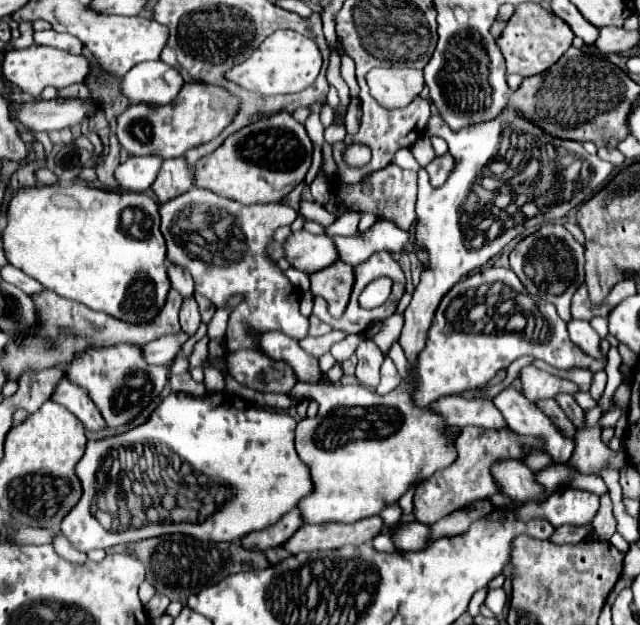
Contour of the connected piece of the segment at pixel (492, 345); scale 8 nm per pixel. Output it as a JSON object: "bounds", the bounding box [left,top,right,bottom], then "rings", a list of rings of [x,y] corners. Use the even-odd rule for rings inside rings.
{"bounds":[415,267,607,406],"rings":[[[491,267],[484,271],[477,272],[459,284],[445,296],[441,302],[433,326],[429,330],[429,340],[427,348],[419,354],[417,358],[417,390],[415,390],[415,402],[419,406],[429,406],[441,396],[449,394],[459,394],[465,390],[475,390],[487,384],[499,370],[507,368],[511,362],[515,362],[521,356],[533,356],[539,360],[545,360],[547,364],[555,368],[589,368],[591,372],[604,370],[607,359],[594,359],[587,356],[577,344],[569,340],[567,324],[559,318],[553,304],[545,304],[543,308],[543,318],[549,322],[549,338],[547,340],[527,340],[523,334],[471,334],[471,324],[467,318],[467,312],[471,310],[471,292],[481,292],[481,284],[493,284],[502,282],[514,291],[523,291],[523,284],[515,273],[509,268]],[[459,292],[459,298],[463,300],[461,304],[455,300]]]}

